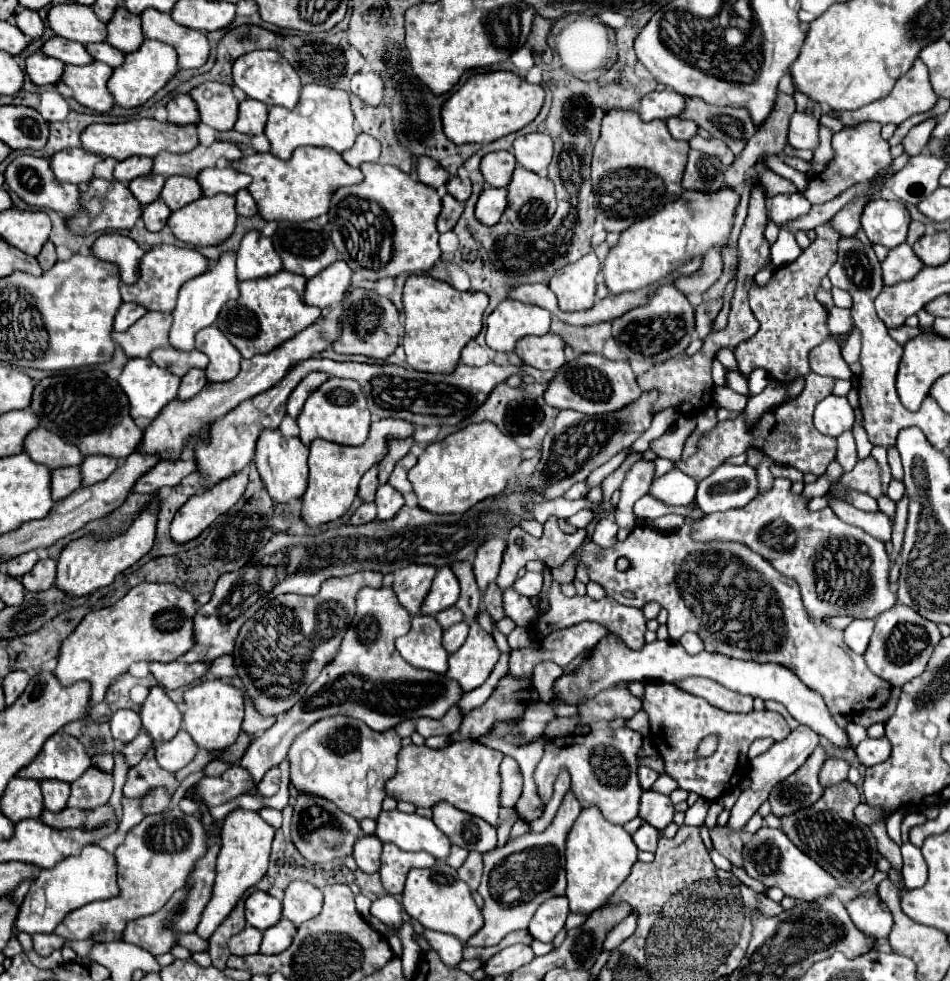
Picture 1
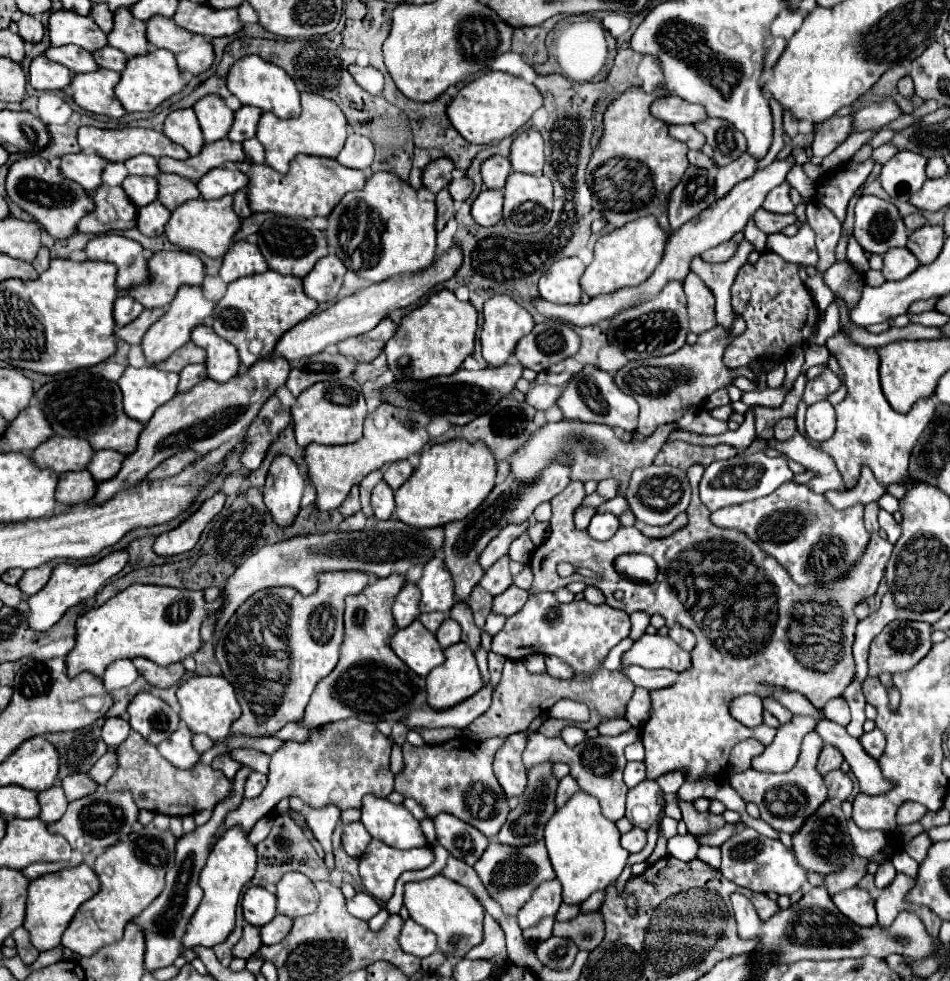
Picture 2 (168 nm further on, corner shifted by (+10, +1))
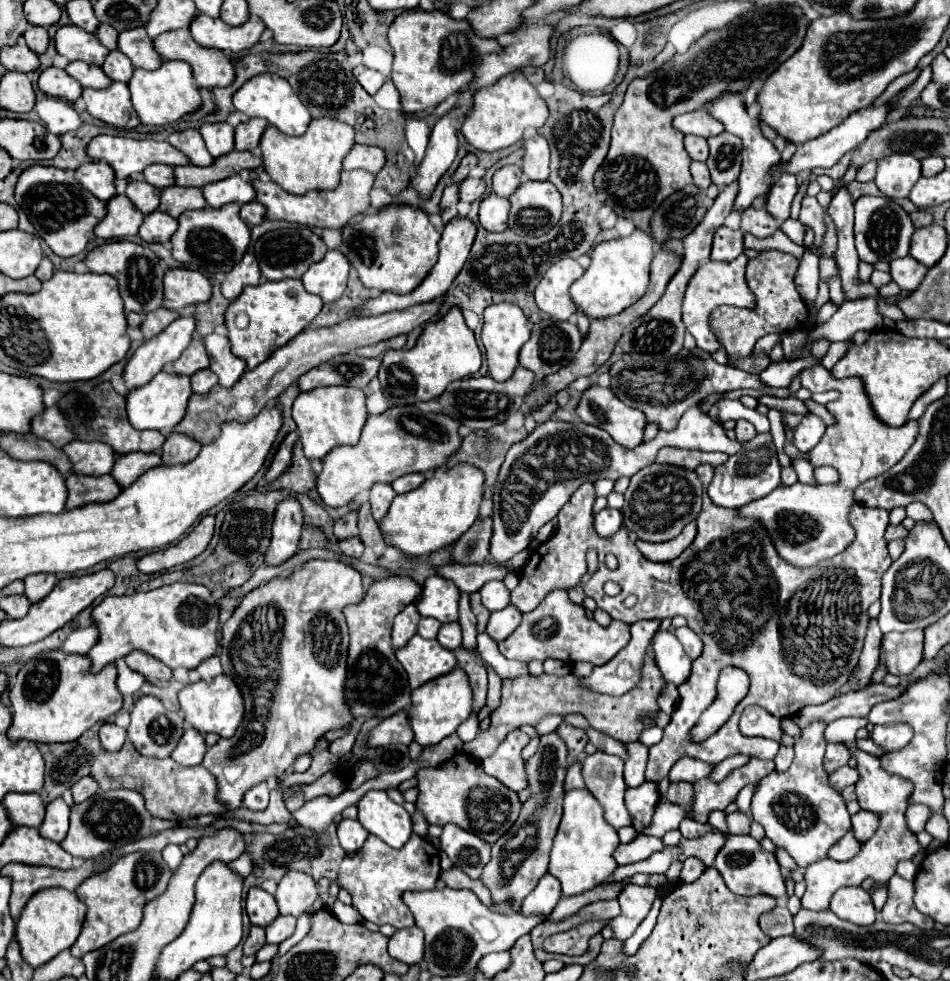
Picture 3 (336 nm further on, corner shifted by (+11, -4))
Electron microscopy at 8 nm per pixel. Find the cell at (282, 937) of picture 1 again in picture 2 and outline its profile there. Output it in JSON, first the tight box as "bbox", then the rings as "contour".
{"bbox":[261,914,293,944],"contour":[[[277,914],[271,922],[261,926],[261,940],[263,940],[263,944],[277,944],[277,942],[281,942],[289,934],[291,922],[293,922],[291,918]]]}

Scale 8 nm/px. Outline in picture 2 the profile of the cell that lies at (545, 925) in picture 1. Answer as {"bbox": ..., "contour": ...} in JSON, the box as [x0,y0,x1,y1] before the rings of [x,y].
{"bbox":[519,880,561,930],"contour":[[[547,880],[537,886],[527,904],[519,910],[519,926],[525,930],[537,924],[545,916],[555,916],[561,904],[561,884],[559,880]]]}

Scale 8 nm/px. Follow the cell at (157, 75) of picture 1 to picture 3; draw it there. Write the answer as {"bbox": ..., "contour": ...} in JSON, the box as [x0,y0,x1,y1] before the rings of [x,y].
{"bbox":[128,59,200,125],"contour":[[[164,59],[160,69],[146,71],[146,69],[134,69],[132,79],[128,81],[130,99],[134,105],[134,111],[138,113],[140,121],[144,125],[168,125],[176,119],[180,119],[186,113],[192,113],[200,107],[200,93],[192,79],[192,69],[184,61],[170,61]]]}

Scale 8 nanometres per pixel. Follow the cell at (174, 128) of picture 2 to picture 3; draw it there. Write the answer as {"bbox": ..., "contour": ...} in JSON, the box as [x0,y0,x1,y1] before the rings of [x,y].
{"bbox":[168,129,214,167],"contour":[[[184,129],[184,131],[176,131],[168,137],[168,141],[180,149],[192,165],[200,165],[200,167],[206,167],[214,161],[214,157],[208,153],[206,145],[204,145],[204,139],[200,137],[200,131],[198,129]]]}

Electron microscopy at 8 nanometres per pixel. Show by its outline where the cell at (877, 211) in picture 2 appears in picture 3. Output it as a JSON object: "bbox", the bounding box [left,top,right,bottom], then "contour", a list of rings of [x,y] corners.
{"bbox":[854,197,914,263],"contour":[[[860,197],[854,203],[854,209],[856,209],[854,235],[856,235],[856,251],[860,255],[860,261],[866,261],[866,263],[888,261],[890,263],[892,259],[908,255],[914,225],[908,213],[896,201],[886,197]]]}

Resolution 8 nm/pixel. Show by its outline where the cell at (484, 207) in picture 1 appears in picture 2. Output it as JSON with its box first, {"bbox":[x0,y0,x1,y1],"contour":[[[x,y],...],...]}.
{"bbox":[471,190,503,226],"contour":[[[483,190],[471,208],[471,214],[481,226],[495,226],[503,220],[503,190]]]}

